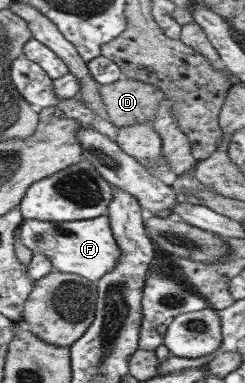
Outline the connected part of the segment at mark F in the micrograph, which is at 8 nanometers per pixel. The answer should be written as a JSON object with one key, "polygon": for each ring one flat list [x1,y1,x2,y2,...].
{"polygon":[[105,216,73,222,23,219,18,228,21,245,31,250,33,255,46,255,47,261,59,273,79,275,93,283,113,271,122,254,110,229,109,219]]}

